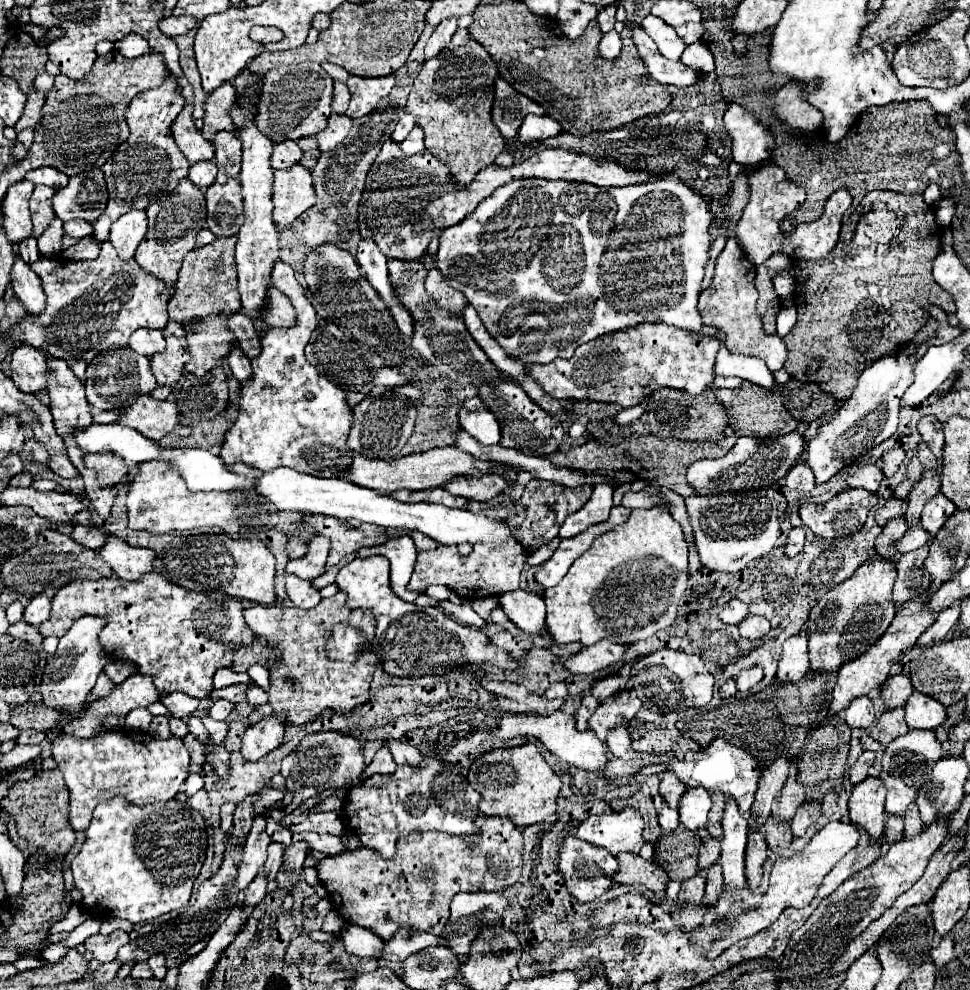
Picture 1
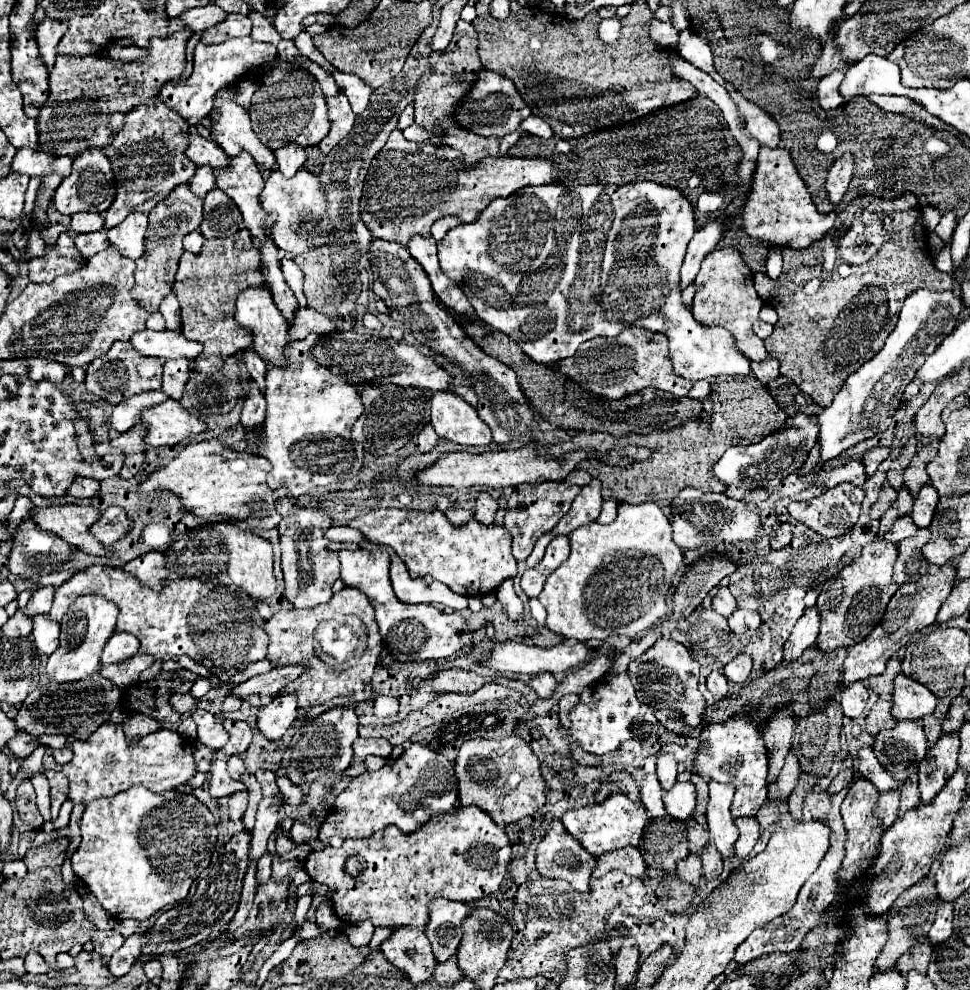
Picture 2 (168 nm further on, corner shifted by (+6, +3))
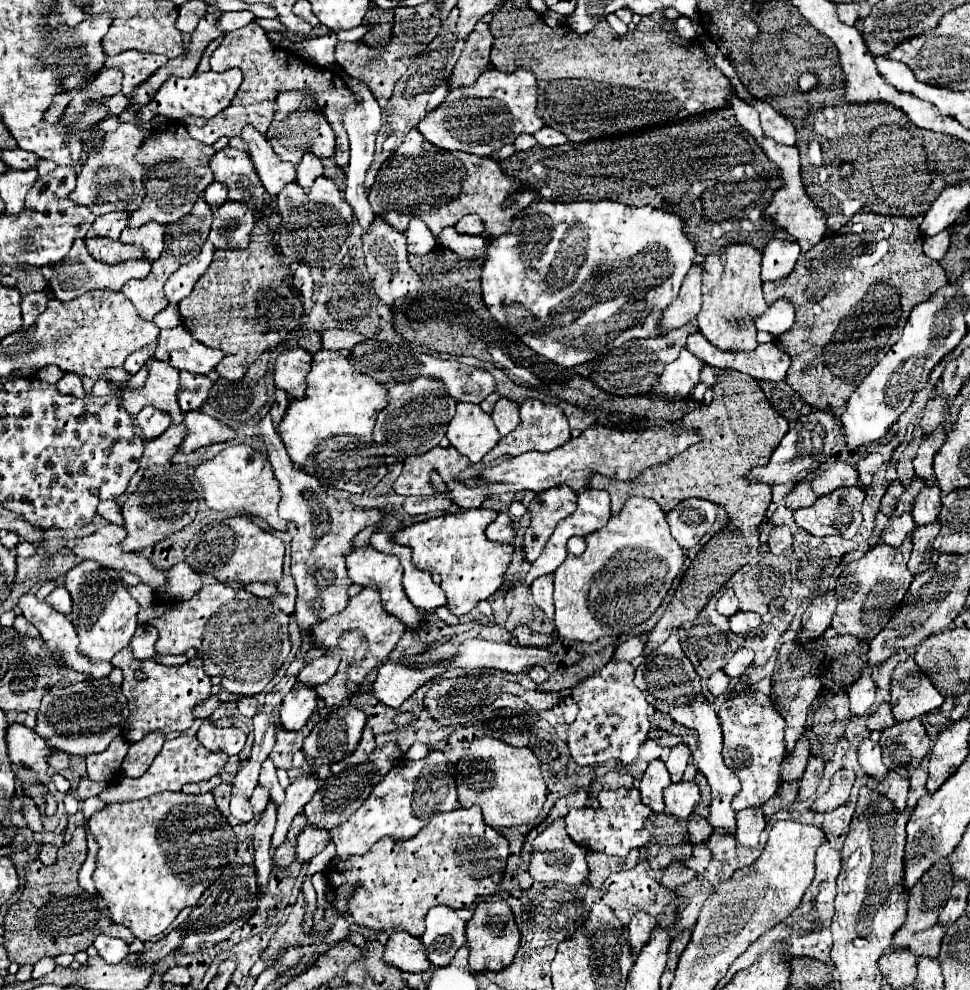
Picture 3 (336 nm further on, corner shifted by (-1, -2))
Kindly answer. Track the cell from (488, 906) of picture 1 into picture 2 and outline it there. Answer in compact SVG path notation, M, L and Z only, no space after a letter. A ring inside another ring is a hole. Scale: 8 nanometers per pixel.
M433 899L429 901L429 923L425 925L425 935L431 941L433 955L439 963L447 961L451 955L457 953L461 941L461 921L469 915L465 903L447 901L447 899Z

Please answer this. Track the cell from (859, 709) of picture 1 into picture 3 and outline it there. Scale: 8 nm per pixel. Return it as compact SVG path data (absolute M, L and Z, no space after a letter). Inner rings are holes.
M860 678L858 682L854 682L854 686L848 690L848 698L850 698L850 712L854 716L864 716L876 698L876 686L870 678Z

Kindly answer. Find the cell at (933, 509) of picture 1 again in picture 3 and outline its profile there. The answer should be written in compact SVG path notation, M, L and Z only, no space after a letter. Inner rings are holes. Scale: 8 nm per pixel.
M926 486L920 490L920 494L916 496L914 502L914 510L912 510L912 518L916 524L928 524L938 520L940 514L940 488L938 486Z

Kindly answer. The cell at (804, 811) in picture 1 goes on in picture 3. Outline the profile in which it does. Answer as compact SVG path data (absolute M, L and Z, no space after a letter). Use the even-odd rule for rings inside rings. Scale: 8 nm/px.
M810 756L808 766L806 766L806 770L804 770L804 776L802 776L802 780L800 780L798 800L808 800L808 798L816 792L816 788L820 786L820 780L822 780L822 770L824 770L822 758Z

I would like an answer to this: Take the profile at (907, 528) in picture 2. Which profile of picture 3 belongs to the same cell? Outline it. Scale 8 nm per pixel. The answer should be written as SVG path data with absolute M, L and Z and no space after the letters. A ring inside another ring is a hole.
M902 514L900 518L890 518L888 526L882 530L882 540L894 548L898 548L908 536L912 536L912 532L916 530L914 518L912 514Z

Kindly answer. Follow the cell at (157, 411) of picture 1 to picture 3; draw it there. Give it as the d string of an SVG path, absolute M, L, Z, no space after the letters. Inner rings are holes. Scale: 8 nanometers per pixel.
M192 410L190 414L184 414L184 424L188 428L188 434L182 440L182 446L178 446L180 452L194 452L200 446L214 444L214 442L226 442L236 436L232 428L214 420L208 414L202 414L200 410Z

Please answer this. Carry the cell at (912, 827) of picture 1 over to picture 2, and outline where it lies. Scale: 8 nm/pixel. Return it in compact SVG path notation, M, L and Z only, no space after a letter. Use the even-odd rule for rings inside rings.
M907 779L901 787L901 805L899 805L899 817L903 817L909 809L915 809L915 805L919 803L919 789L917 789L917 781Z

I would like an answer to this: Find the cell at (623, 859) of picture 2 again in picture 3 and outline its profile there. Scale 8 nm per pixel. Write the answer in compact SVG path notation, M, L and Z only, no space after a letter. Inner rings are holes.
M588 852L586 862L590 866L590 876L588 876L590 886L600 886L610 874L622 870L622 858L618 858L618 856L606 856L606 854L600 854L600 852Z

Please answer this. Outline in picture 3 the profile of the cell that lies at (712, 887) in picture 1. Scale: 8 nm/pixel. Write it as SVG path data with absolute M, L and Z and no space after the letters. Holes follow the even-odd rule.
M716 830L706 844L708 844L714 860L726 862L726 860L732 860L732 858L736 856L734 850L736 850L736 844L738 844L738 842L736 842L734 836L730 836L730 834L726 834L726 832Z

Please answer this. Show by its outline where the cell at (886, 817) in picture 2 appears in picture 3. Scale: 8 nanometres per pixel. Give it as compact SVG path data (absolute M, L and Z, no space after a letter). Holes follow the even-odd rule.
M890 772L888 776L890 778L886 778L882 782L876 782L876 790L880 794L884 794L898 808L898 812L904 812L904 808L906 808L906 796L908 796L908 786L910 786L908 778L898 776L894 772Z

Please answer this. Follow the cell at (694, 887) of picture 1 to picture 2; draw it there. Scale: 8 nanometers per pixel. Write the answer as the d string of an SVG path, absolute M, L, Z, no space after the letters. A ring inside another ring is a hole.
M689 853L687 859L677 863L677 873L683 881L691 883L691 885L699 885L699 877L701 877L701 857L695 853Z

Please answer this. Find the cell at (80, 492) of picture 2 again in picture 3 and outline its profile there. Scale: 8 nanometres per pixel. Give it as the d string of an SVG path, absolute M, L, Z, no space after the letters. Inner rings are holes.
M104 500L98 504L98 514L102 518L106 518L108 522L114 522L114 524L122 524L122 514L120 514L120 506L114 502L114 500Z

